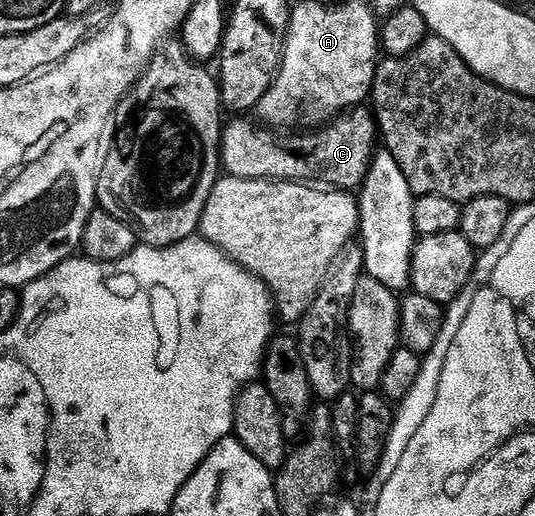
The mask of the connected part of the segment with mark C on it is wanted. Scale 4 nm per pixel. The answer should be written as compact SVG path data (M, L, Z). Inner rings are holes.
M367 106L352 108L336 115L335 120L324 123L314 130L307 130L304 136L278 136L278 131L258 123L250 124L247 118L235 118L231 125L221 132L221 168L226 175L254 180L297 180L314 182L331 190L355 190L362 185L367 171L377 155L377 125L372 109Z

